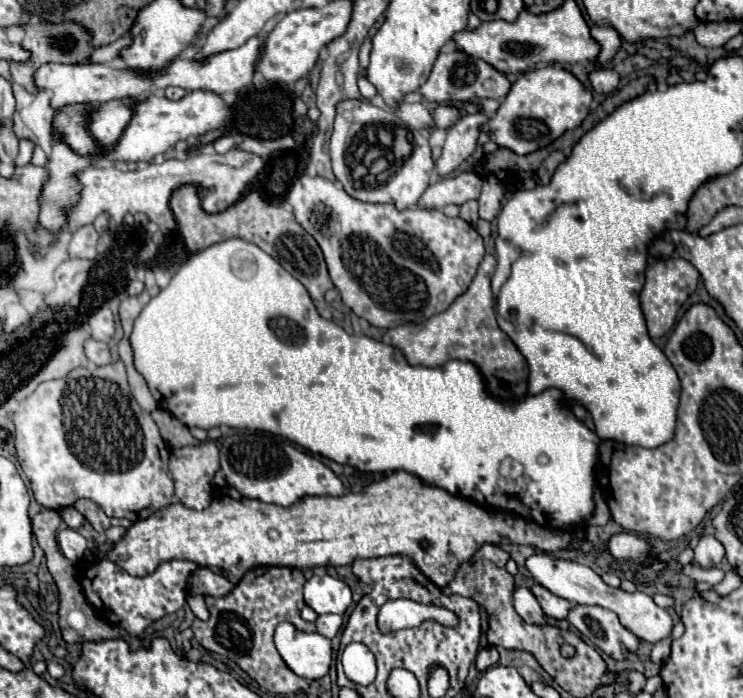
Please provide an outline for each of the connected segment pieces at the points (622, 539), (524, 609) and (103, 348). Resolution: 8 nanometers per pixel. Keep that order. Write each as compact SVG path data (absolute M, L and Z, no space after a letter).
M622 532L622 534L616 534L610 538L608 550L612 556L616 556L620 560L628 560L628 558L642 560L642 556L648 552L648 542L644 538Z
M516 588L514 592L514 608L520 618L528 624L546 624L544 612L528 588Z
M88 340L84 348L86 348L86 356L88 356L88 360L92 360L96 366L104 366L104 364L112 362L108 344L98 342L98 340Z

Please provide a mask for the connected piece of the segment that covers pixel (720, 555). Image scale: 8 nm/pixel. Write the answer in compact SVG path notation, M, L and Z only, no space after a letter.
M702 536L698 540L698 546L694 550L694 562L698 562L702 568L720 566L724 560L724 546L714 536Z

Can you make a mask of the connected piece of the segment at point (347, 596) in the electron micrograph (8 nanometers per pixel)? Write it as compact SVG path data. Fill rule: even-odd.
M314 574L304 586L304 600L318 614L344 614L352 602L352 592L340 578Z

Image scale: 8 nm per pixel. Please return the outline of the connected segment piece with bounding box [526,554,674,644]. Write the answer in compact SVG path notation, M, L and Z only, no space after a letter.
M534 554L526 560L526 568L532 572L532 576L548 588L552 594L566 598L572 604L588 604L588 606L602 606L606 610L612 610L624 628L628 628L636 638L656 644L658 640L666 638L672 632L672 616L654 604L654 600L644 594L644 592L624 592L622 588L612 588L608 586L594 570L588 566L582 566L578 562L568 562L568 560L556 560L550 558L548 554Z

